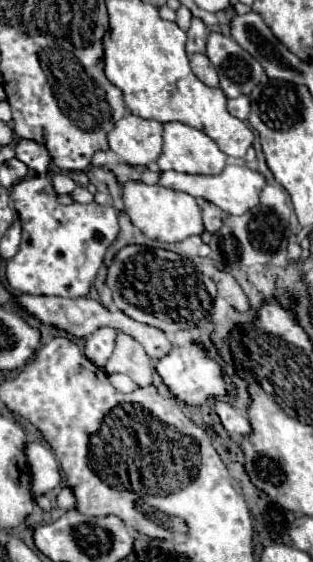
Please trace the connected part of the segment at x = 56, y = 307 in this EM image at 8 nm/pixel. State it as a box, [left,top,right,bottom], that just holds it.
[17,294,161,358]

